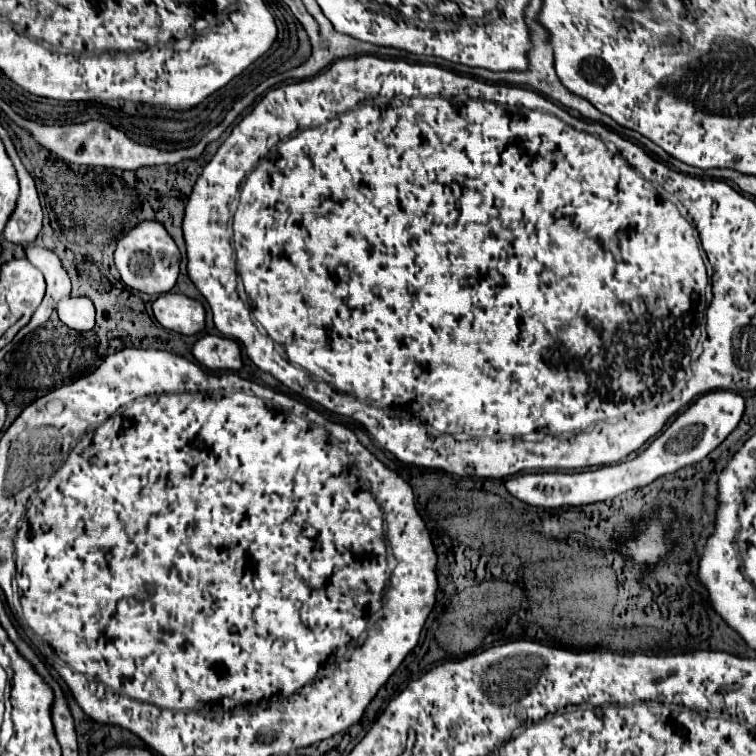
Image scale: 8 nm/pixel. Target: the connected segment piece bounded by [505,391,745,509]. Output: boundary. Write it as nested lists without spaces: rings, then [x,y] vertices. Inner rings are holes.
[[[711,391],[707,395],[701,395],[697,401],[693,401],[685,411],[681,411],[675,421],[653,439],[653,443],[641,451],[635,459],[627,459],[615,465],[605,465],[599,469],[589,469],[581,473],[527,473],[517,475],[505,481],[507,491],[517,497],[519,501],[533,505],[533,507],[563,507],[563,505],[591,505],[599,501],[613,499],[629,489],[637,489],[643,485],[649,485],[657,477],[663,477],[667,473],[675,473],[681,467],[693,465],[701,459],[705,459],[741,421],[741,415],[745,411],[745,399],[739,393],[731,391]]]

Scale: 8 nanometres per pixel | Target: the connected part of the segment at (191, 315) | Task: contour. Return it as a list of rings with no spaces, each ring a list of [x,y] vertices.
[[[167,293],[153,301],[155,319],[169,331],[195,335],[205,327],[205,309],[199,301],[181,293]]]

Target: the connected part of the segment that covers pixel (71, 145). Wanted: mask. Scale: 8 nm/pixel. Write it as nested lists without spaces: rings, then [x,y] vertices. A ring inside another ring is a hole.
[[[21,121],[21,127],[25,127],[31,137],[47,151],[51,151],[53,155],[57,155],[61,161],[70,163],[80,167],[87,167],[97,170],[105,169],[127,169],[127,171],[135,171],[139,167],[153,167],[153,165],[175,165],[183,159],[197,159],[201,156],[208,144],[216,141],[221,133],[215,129],[211,129],[203,141],[195,147],[187,147],[187,149],[179,149],[179,151],[159,151],[157,147],[145,147],[139,145],[135,141],[131,141],[125,133],[113,129],[109,123],[105,121],[87,121],[81,125],[41,125],[35,121]]]

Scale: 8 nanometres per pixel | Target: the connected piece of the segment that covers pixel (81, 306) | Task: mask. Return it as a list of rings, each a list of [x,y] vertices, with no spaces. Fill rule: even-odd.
[[[67,297],[59,301],[59,319],[75,331],[89,331],[95,325],[95,307],[87,297]]]

